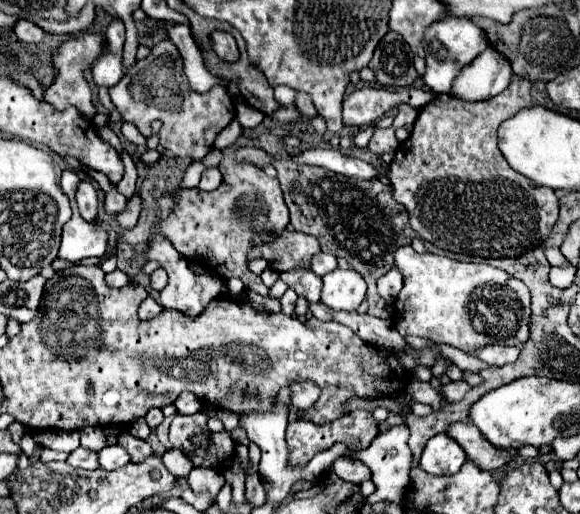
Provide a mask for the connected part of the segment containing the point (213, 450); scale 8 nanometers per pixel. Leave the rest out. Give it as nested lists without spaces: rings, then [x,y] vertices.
[[[196,412],[190,416],[184,414],[176,414],[170,426],[170,442],[172,448],[182,450],[184,454],[188,454],[194,462],[194,466],[206,466],[206,468],[218,468],[224,464],[226,458],[232,458],[232,450],[234,450],[234,440],[230,438],[230,434],[226,432],[210,432],[208,426],[208,416],[204,412]]]

